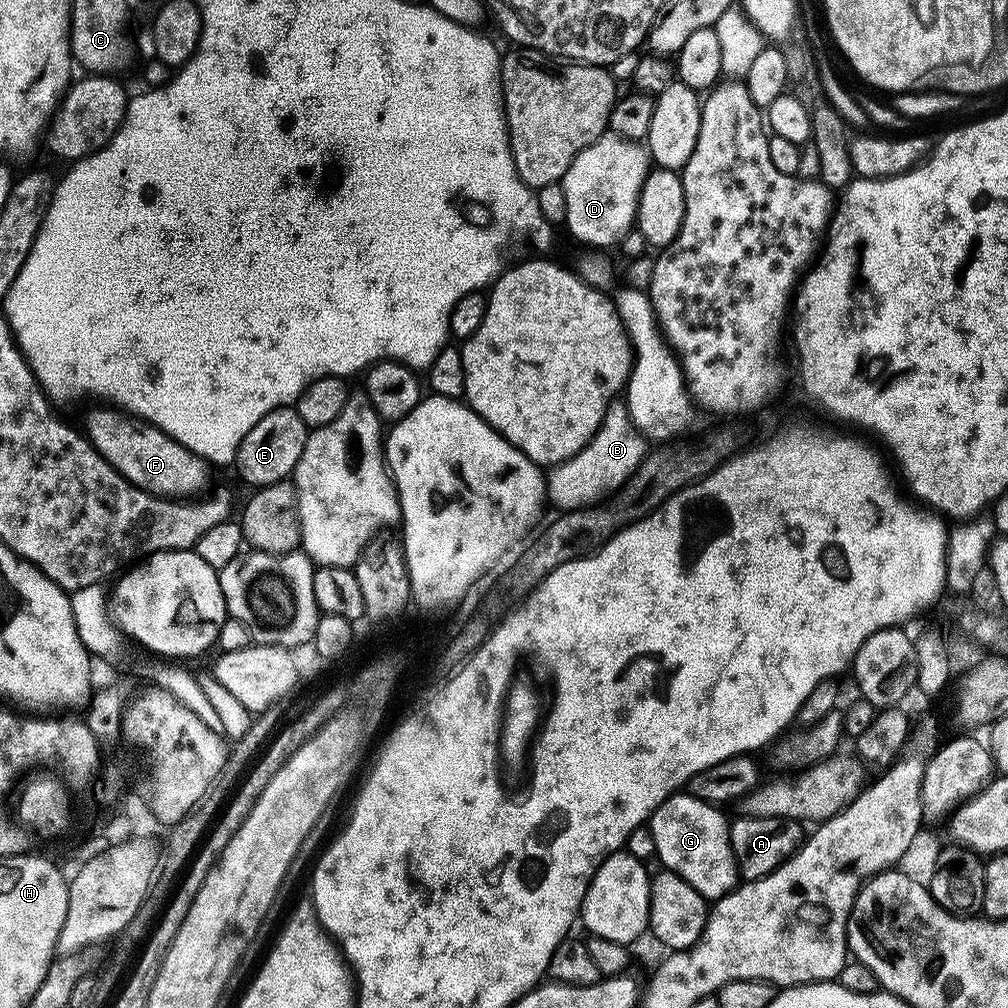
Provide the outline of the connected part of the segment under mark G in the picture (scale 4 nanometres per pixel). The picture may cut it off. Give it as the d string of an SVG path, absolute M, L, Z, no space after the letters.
M677 794L668 797L663 804L659 804L650 817L650 827L656 847L655 859L661 860L664 863L661 865L667 871L676 872L683 880L690 882L690 886L694 886L694 890L698 890L698 894L702 894L709 902L722 899L738 886L738 869L728 833L730 820L719 810L721 809L715 803L708 803L689 794Z

